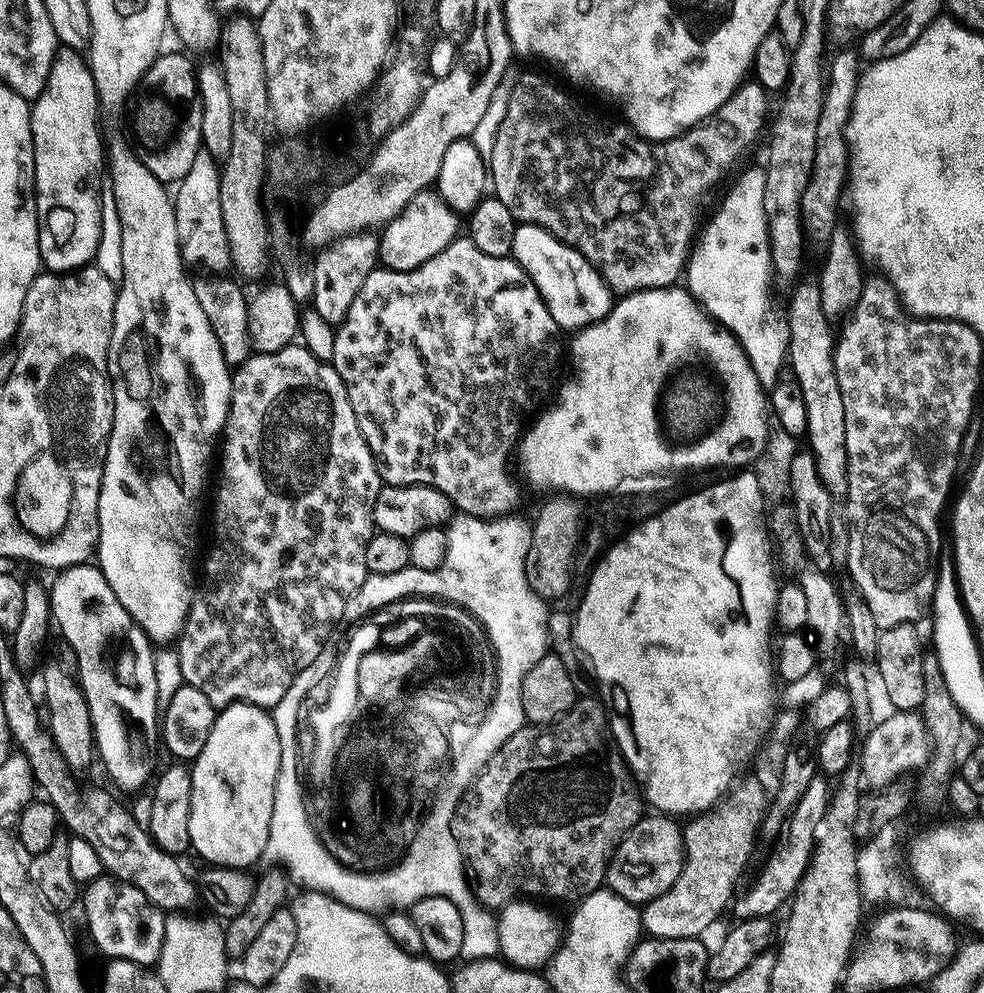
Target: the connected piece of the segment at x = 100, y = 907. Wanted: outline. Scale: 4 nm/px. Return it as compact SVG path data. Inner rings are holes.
M107 874L91 880L82 892L82 908L88 919L88 930L97 948L113 960L124 959L132 963L152 966L160 959L164 945L166 916L161 909L134 886Z

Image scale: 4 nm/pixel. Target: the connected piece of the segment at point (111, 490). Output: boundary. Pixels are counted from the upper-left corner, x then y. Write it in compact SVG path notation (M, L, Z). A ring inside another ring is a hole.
M108 140L106 144L107 175L112 181L110 187L114 194L114 202L118 210L118 226L122 226L122 280L116 290L116 305L114 306L114 322L110 334L110 350L108 351L108 379L112 382L112 405L114 405L114 422L108 439L108 449L104 459L104 473L98 494L98 526L100 527L100 542L98 545L98 567L100 573L110 582L110 590L122 602L122 606L132 616L132 620L153 642L159 640L175 641L184 630L188 611L192 608L194 595L194 580L192 584L192 563L196 560L196 508L200 495L204 492L204 483L208 480L208 463L213 463L212 443L217 443L218 437L224 431L224 423L228 421L228 411L232 405L232 372L223 358L222 346L215 337L214 330L202 306L199 304L201 293L192 289L188 281L186 265L180 255L178 229L175 226L175 206L166 184L146 166L140 164L137 153L130 147L129 141ZM127 168L135 168L132 177L128 177Z

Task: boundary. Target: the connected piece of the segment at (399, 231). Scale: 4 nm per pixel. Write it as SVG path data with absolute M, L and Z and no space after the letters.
M429 190L414 194L410 202L394 218L391 223L384 226L378 236L378 260L383 267L392 270L414 270L422 266L434 254L442 254L462 232L462 216L440 196L439 192Z

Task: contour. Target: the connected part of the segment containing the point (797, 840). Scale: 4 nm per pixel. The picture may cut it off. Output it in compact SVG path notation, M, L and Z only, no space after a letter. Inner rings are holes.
M817 774L810 782L810 786L806 786L806 794L802 794L802 798L796 803L796 809L792 811L782 829L782 835L779 837L781 840L777 842L776 849L769 854L768 861L761 866L756 881L744 893L741 891L735 897L737 921L771 917L771 912L776 912L783 904L785 907L789 903L808 868L808 863L812 860L812 850L815 846L814 830L826 814L830 801L828 783L830 780L827 775Z

